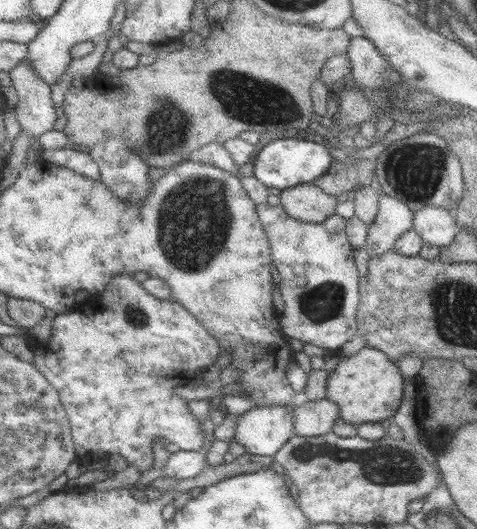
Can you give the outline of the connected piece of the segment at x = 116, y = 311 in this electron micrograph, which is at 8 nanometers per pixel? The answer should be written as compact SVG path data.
M123 274L118 276L111 282L111 285L102 291L88 291L84 292L80 296L80 300L76 302L74 310L76 312L58 314L53 323L53 334L50 338L50 342L39 341L32 337L29 337L30 346L33 348L36 360L34 364L36 367L40 366L40 370L47 375L47 378L58 388L60 394L66 402L64 402L74 430L75 441L77 442L77 450L79 453L78 461L87 466L90 460L100 458L103 455L120 454L127 462L139 468L143 472L152 470L156 464L156 442L173 442L185 451L201 451L208 441L207 434L204 432L203 424L198 421L198 418L192 414L190 410L190 404L186 398L183 398L178 394L178 386L196 385L198 377L210 366L216 366L218 360L220 360L220 354L222 352L222 344L220 341L210 334L210 331L200 322L199 318L196 318L192 314L191 310L188 310L186 306L180 304L176 300L162 300L157 296L154 296L150 290L148 290L142 282L139 282L134 277L135 274Z

